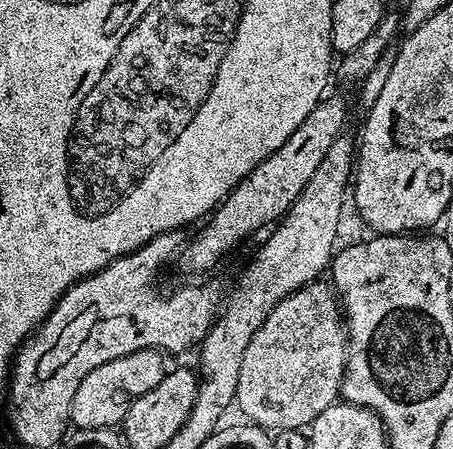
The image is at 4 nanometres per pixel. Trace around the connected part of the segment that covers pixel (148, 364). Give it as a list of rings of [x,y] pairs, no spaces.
[[[143,349],[110,363],[102,363],[102,367],[94,367],[94,371],[90,371],[90,375],[78,383],[72,404],[71,424],[76,429],[111,429],[119,426],[130,403],[146,395],[146,391],[158,387],[166,372],[163,360],[165,358],[157,350]]]

